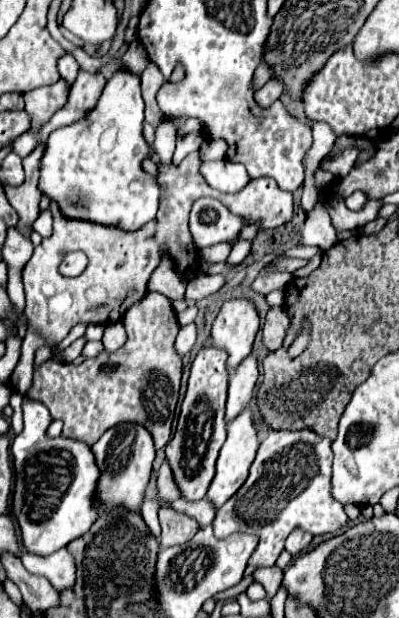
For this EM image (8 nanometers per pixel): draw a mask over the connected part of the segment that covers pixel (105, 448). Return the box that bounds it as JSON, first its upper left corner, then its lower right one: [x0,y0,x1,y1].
[93,422,155,510]

